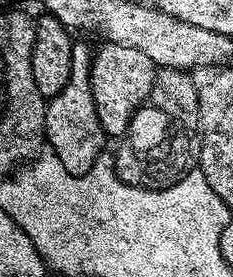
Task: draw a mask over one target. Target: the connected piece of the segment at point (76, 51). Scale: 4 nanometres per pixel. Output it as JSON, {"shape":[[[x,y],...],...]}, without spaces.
{"shape":[[[81,41],[73,42],[73,63],[69,69],[69,81],[65,81],[65,89],[57,93],[47,104],[45,113],[46,146],[50,154],[56,155],[65,165],[70,175],[84,175],[93,169],[95,158],[104,154],[105,136],[101,129],[101,121],[97,117],[97,105],[93,105],[93,89],[91,88],[91,57],[93,51]]]}

